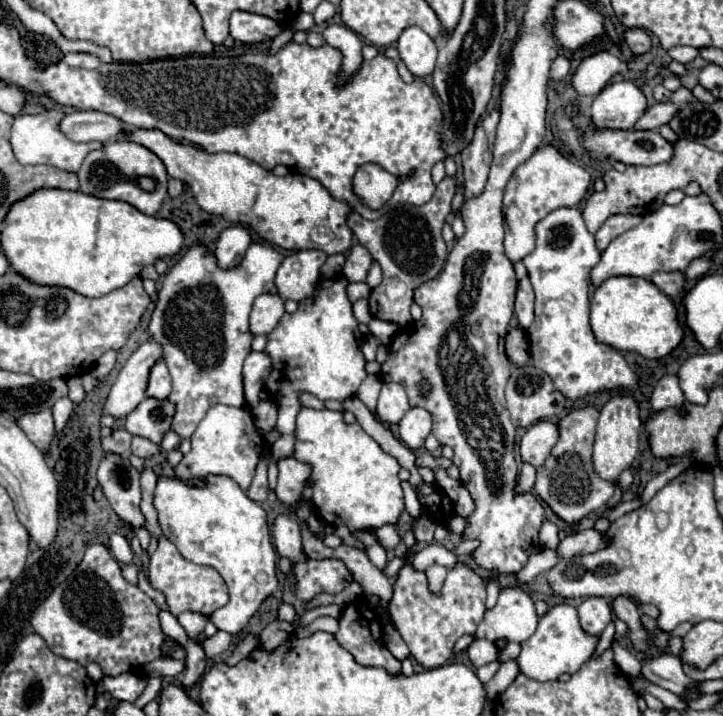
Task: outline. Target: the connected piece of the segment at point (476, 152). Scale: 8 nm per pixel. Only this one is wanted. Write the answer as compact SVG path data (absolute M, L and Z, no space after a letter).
M491 110L487 116L483 116L475 128L473 140L461 152L463 176L465 176L465 184L463 184L463 200L465 202L471 198L477 198L487 184L499 116L501 116L499 110Z

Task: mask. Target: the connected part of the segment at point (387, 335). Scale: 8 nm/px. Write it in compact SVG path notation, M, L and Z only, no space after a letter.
M373 318L367 326L369 326L371 334L373 334L381 344L385 344L385 346L389 346L391 340L393 340L393 336L399 332L399 326L397 326L397 324L391 324L391 322L385 322L385 320L375 320L375 318Z

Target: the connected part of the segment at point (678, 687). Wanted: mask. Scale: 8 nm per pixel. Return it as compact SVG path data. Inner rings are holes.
M673 654L643 658L641 660L641 674L649 682L653 682L653 684L657 684L657 686L661 686L661 688L665 688L665 690L669 690L673 694L683 694L687 686L697 684L695 680L691 680L691 678L687 678L683 674L681 660L677 656L673 656Z

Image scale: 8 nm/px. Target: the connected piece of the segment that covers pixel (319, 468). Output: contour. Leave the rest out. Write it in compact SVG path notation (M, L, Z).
M301 408L295 428L293 456L311 466L307 484L313 488L313 506L329 526L345 524L349 530L397 524L403 512L403 488L397 478L399 464L355 424L345 424L343 412Z

